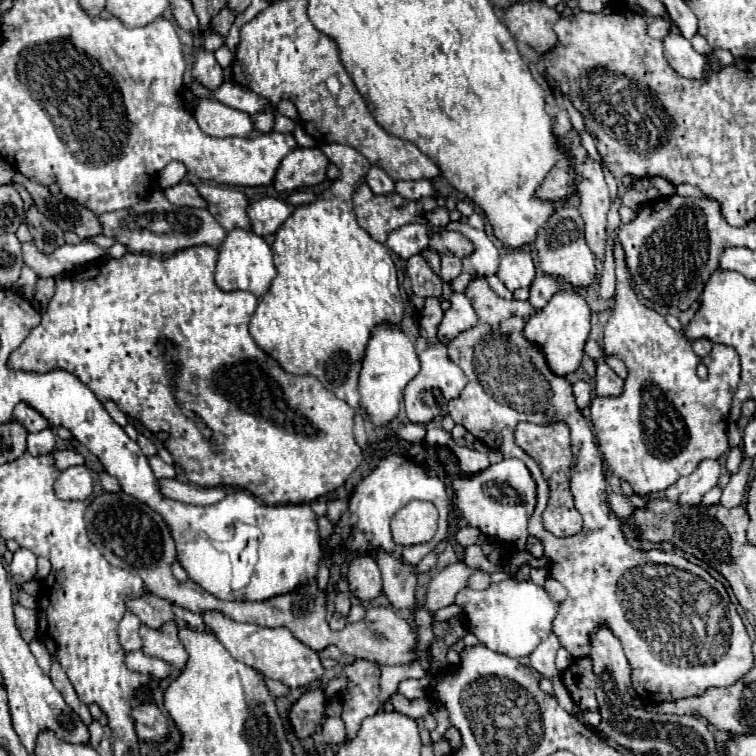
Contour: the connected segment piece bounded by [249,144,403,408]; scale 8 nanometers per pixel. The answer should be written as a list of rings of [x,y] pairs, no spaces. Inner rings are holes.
[[[323,144],[321,150],[329,160],[341,160],[341,176],[327,190],[323,190],[315,202],[297,206],[295,212],[275,232],[271,250],[277,276],[271,282],[271,288],[261,296],[257,310],[251,316],[249,334],[261,350],[281,364],[281,368],[291,374],[311,374],[319,378],[333,394],[345,400],[349,406],[359,408],[361,396],[357,392],[357,378],[369,332],[381,320],[401,322],[403,300],[399,294],[397,268],[387,248],[375,242],[363,228],[359,228],[353,212],[351,196],[359,180],[371,168],[369,160],[343,144]]]

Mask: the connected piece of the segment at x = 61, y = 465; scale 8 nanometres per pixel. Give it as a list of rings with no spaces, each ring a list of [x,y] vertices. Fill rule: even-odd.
[[[61,450],[61,452],[53,452],[53,458],[55,458],[55,466],[59,470],[67,470],[69,466],[77,466],[77,464],[83,464],[83,456],[75,450]]]

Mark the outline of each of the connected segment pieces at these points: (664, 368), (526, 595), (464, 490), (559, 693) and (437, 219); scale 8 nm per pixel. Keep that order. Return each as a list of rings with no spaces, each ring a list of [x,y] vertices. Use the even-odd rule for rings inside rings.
[[[611,236],[611,248],[613,248],[613,258],[615,258],[615,268],[617,268],[617,294],[615,294],[615,308],[613,308],[613,314],[611,314],[609,322],[605,324],[605,344],[603,344],[603,348],[605,348],[607,354],[615,354],[615,356],[619,356],[621,360],[625,360],[627,370],[629,370],[629,376],[627,376],[625,388],[623,388],[623,392],[621,392],[619,396],[613,396],[613,398],[607,396],[607,398],[595,398],[595,400],[591,400],[591,422],[593,422],[593,432],[595,432],[595,436],[597,436],[597,446],[599,446],[599,452],[603,454],[605,466],[607,466],[617,478],[627,480],[637,496],[647,498],[647,496],[651,496],[651,494],[665,492],[665,490],[667,490],[669,486],[673,486],[681,476],[687,476],[689,472],[693,472],[693,470],[697,468],[697,464],[699,464],[703,458],[719,458],[721,454],[729,452],[729,442],[727,442],[725,430],[727,430],[727,420],[729,420],[731,398],[733,398],[733,392],[735,392],[735,388],[737,388],[737,384],[739,384],[739,372],[741,372],[741,368],[739,368],[739,356],[737,356],[737,352],[735,352],[733,348],[729,348],[729,346],[723,346],[723,344],[715,344],[713,350],[711,350],[705,358],[699,358],[699,356],[691,350],[691,344],[689,344],[687,338],[679,336],[677,330],[673,330],[673,328],[665,322],[665,318],[663,318],[659,312],[655,312],[653,308],[647,308],[647,306],[639,300],[639,296],[637,296],[637,292],[635,292],[635,284],[633,284],[631,272],[629,272],[629,268],[627,268],[627,264],[625,264],[625,252],[623,252],[621,240],[619,240],[617,236]],[[701,360],[703,360],[705,366],[709,368],[707,378],[699,378],[699,376],[697,376],[697,364],[699,364]]]
[[[517,578],[491,584],[485,592],[463,588],[455,598],[455,604],[463,608],[463,614],[467,614],[469,630],[479,638],[479,642],[509,658],[529,656],[551,634],[553,620],[559,612],[559,604],[543,586]]]
[[[501,460],[471,478],[457,478],[453,480],[453,490],[457,494],[459,512],[471,526],[495,538],[513,554],[527,550],[527,522],[537,504],[537,484],[523,460]]]
[[[560,677],[560,684],[557,682],[555,684],[555,697],[559,703],[559,705],[569,712],[570,714],[573,714],[573,716],[577,716],[577,712],[579,712],[579,708],[575,706],[575,702],[572,700],[570,694],[568,693],[567,689],[562,683],[561,677]]]
[[[437,208],[437,212],[429,214],[431,226],[445,226],[447,222],[449,222],[449,210],[447,208]]]

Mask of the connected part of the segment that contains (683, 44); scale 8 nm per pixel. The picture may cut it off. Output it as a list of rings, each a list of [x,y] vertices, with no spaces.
[[[669,32],[663,38],[665,58],[671,68],[685,78],[705,78],[707,58],[693,50],[691,42],[683,38],[679,32]]]

